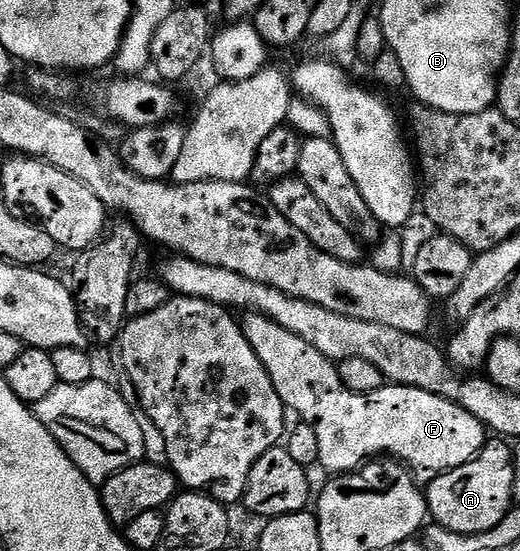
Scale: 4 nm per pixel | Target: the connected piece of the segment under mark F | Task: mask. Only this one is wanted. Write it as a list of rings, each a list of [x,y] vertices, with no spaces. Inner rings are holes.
[[[251,312],[246,317],[241,322],[243,334],[253,352],[257,352],[257,360],[261,360],[265,372],[269,372],[269,380],[273,380],[273,388],[277,388],[277,396],[281,396],[284,407],[290,413],[292,410],[302,425],[313,428],[313,433],[317,435],[318,465],[324,466],[328,475],[347,474],[350,470],[358,470],[365,462],[386,456],[402,462],[420,483],[426,484],[447,470],[461,468],[473,460],[489,440],[489,431],[481,420],[477,420],[477,416],[439,394],[394,384],[384,384],[377,392],[368,394],[349,392],[349,388],[341,384],[338,365],[321,356],[313,344],[305,344],[301,336],[293,336],[293,332],[281,328],[281,324],[264,314]]]

